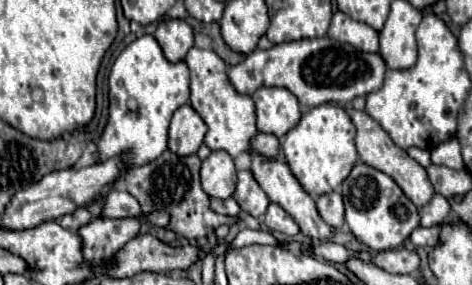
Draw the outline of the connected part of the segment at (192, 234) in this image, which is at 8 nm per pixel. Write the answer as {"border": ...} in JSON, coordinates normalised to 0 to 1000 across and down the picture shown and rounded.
{"border":[[[350,530],[337,558],[303,586],[278,586],[265,607],[265,663],[294,705],[299,740],[307,754],[324,740],[350,740],[358,754],[358,789],[354,789],[358,811],[396,839],[439,832],[464,789],[472,782],[489,789],[498,761],[464,754],[443,726],[443,691],[422,642],[422,586],[426,586],[426,558],[417,544],[379,551],[362,530]]]}

